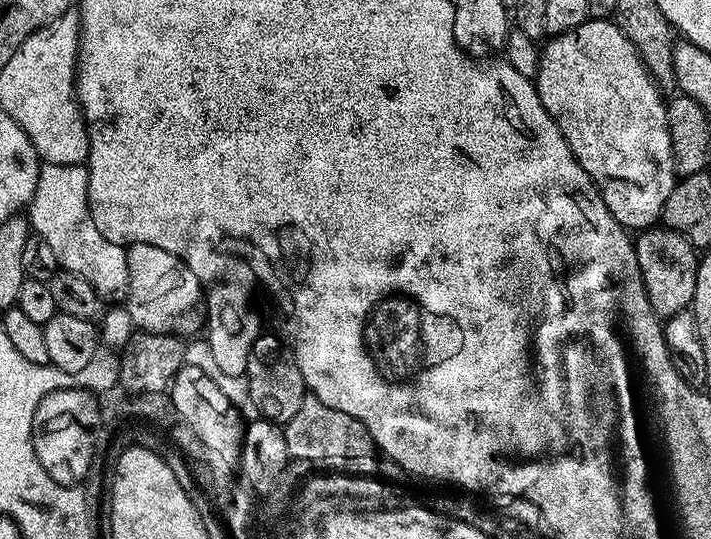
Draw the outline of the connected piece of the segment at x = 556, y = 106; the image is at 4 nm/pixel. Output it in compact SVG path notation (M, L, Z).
M590 18L582 26L553 35L551 39L540 48L540 61L534 77L542 106L550 118L554 118L574 158L596 183L600 197L617 222L625 230L651 229L655 225L652 223L663 217L666 198L670 198L678 177L669 144L668 110L656 85L648 78L639 52L611 19Z

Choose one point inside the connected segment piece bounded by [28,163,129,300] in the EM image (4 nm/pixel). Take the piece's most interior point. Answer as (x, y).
(59, 212)

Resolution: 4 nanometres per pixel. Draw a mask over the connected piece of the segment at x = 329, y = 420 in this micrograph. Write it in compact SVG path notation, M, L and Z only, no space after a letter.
M311 394L305 395L298 414L294 414L294 418L283 425L283 430L288 455L294 460L364 460L378 452L375 441L361 420L326 406L326 402Z

